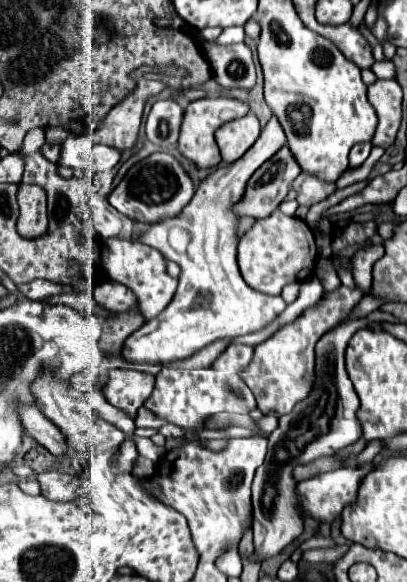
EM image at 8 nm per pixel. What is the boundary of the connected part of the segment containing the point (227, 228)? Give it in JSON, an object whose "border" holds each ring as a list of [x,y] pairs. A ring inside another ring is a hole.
{"border":[[[273,117],[267,127],[263,129],[263,133],[259,135],[259,139],[255,141],[255,145],[237,161],[233,161],[231,165],[217,165],[211,175],[207,175],[197,191],[195,197],[189,201],[189,205],[175,217],[165,217],[157,223],[153,223],[145,233],[133,235],[131,241],[133,243],[143,243],[149,245],[157,251],[161,251],[161,255],[169,261],[175,261],[181,267],[181,277],[179,277],[179,289],[173,297],[173,301],[155,317],[151,319],[151,323],[143,323],[137,331],[133,331],[121,349],[121,355],[125,361],[131,363],[169,363],[175,359],[187,359],[191,355],[195,355],[199,349],[211,345],[213,341],[219,339],[227,339],[227,337],[237,337],[237,335],[247,335],[247,333],[255,333],[261,331],[263,327],[267,327],[269,323],[273,323],[287,307],[287,303],[283,301],[281,295],[265,295],[259,293],[255,289],[251,289],[237,267],[237,227],[239,227],[239,215],[233,211],[233,207],[243,199],[247,183],[251,179],[251,175],[269,159],[273,157],[279,147],[283,147],[285,143],[285,133],[279,125],[279,121]],[[185,231],[191,233],[191,239],[185,239]]]}

